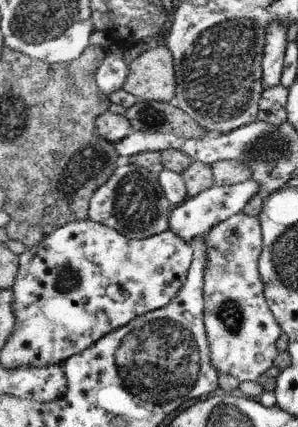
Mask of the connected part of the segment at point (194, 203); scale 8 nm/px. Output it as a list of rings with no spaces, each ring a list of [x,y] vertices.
[[[253,177],[231,186],[214,185],[194,197],[187,198],[180,205],[174,206],[170,211],[169,229],[179,235],[180,239],[190,243],[194,238],[207,234],[208,230],[212,229],[217,223],[242,212],[244,206],[260,191],[259,183]]]

